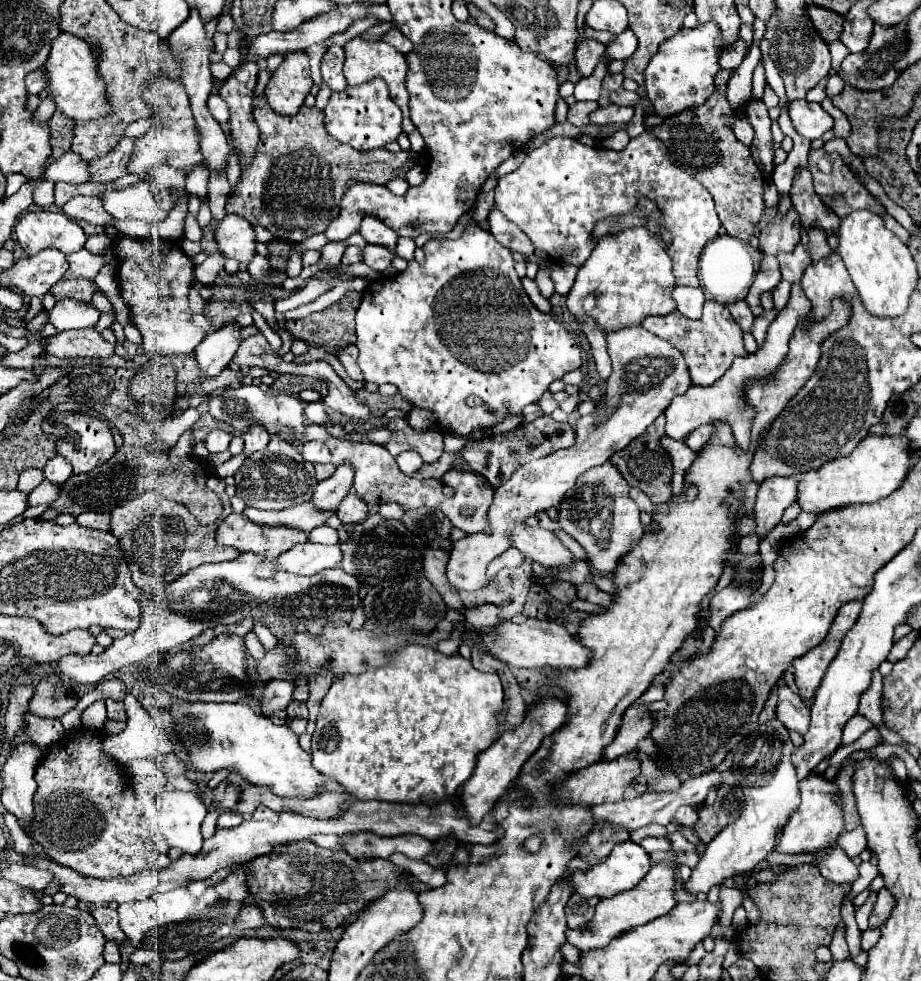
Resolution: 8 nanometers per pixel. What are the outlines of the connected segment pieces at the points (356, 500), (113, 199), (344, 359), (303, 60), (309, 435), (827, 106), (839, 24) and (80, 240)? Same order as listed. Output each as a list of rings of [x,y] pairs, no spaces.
[[[353,492],[351,494],[347,494],[345,498],[343,498],[343,502],[339,504],[339,508],[337,508],[337,518],[343,522],[343,524],[359,524],[359,522],[363,522],[363,518],[367,518],[367,504],[359,498],[359,496],[355,496]]]
[[[137,182],[135,186],[127,186],[123,190],[105,190],[99,194],[103,208],[107,214],[119,220],[145,220],[155,226],[159,220],[165,220],[165,214],[157,208],[157,202],[151,194],[149,182]]]
[[[349,344],[349,346],[341,348],[341,350],[337,350],[337,358],[339,358],[341,364],[345,366],[347,374],[349,374],[353,380],[363,380],[363,374],[361,374],[361,370],[359,370],[359,366],[357,366],[357,354],[359,354],[359,350],[357,350],[355,344]]]
[[[291,52],[285,54],[283,64],[267,82],[265,98],[277,114],[293,116],[303,106],[311,86],[313,80],[309,74],[309,56],[305,52]]]
[[[309,425],[306,427],[305,435],[301,441],[295,440],[291,444],[297,448],[300,442],[310,441],[310,440],[325,440],[329,438],[326,428],[320,425]]]
[[[829,96],[821,102],[821,106],[823,106],[823,110],[835,120],[835,124],[833,124],[833,132],[835,132],[835,136],[847,140],[847,134],[851,132],[851,124],[847,122],[847,116],[845,116],[839,108],[833,106],[833,100],[831,100]]]
[[[809,4],[807,8],[807,14],[815,26],[815,30],[819,32],[819,36],[829,44],[833,40],[839,40],[841,36],[841,30],[843,30],[843,16],[831,12],[831,10],[825,10],[825,8],[819,8],[819,6],[813,6]]]
[[[27,212],[15,224],[15,236],[19,246],[29,254],[35,256],[41,250],[57,248],[63,254],[79,252],[85,246],[85,232],[83,228],[59,212]]]

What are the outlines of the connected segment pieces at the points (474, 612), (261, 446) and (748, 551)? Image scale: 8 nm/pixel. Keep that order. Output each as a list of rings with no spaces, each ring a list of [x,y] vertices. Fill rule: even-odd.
[[[481,606],[481,608],[471,608],[467,610],[467,620],[471,626],[491,626],[499,622],[499,608],[495,606]]]
[[[251,426],[251,430],[243,432],[243,438],[245,438],[245,452],[247,454],[265,450],[269,444],[269,434],[267,434],[267,430],[263,430],[263,426]]]
[[[755,534],[741,538],[741,542],[739,542],[739,556],[741,558],[757,554],[757,550],[759,550],[759,538]]]

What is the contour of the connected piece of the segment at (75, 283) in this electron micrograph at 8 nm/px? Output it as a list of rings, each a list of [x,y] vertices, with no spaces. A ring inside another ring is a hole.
[[[69,278],[69,280],[59,280],[49,292],[55,296],[55,300],[63,300],[63,298],[71,298],[75,302],[81,304],[91,304],[93,294],[97,292],[97,284],[93,280],[87,278]]]

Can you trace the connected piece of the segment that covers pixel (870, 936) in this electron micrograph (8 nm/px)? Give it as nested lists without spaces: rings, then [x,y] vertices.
[[[865,930],[863,932],[863,938],[861,938],[861,950],[863,952],[867,952],[867,950],[871,950],[875,944],[877,944],[877,940],[879,940],[879,930]]]

